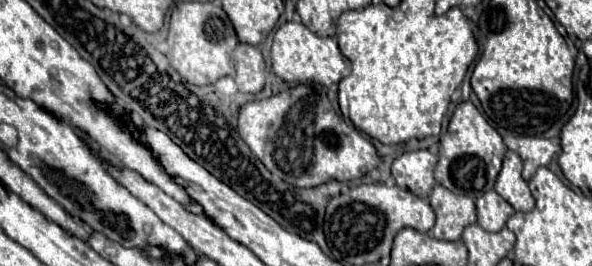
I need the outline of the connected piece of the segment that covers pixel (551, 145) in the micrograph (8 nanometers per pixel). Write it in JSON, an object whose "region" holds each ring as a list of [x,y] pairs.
{"region":[[[518,135],[518,137],[504,137],[504,143],[510,151],[516,151],[524,163],[522,177],[530,188],[530,179],[536,173],[536,169],[547,167],[558,153],[560,145],[556,141],[544,139],[544,137],[528,137],[528,135]]]}

